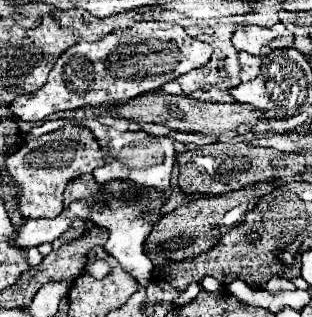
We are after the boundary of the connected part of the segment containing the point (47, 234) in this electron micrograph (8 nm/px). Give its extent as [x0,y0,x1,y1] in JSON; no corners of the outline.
[16,214,60,250]

